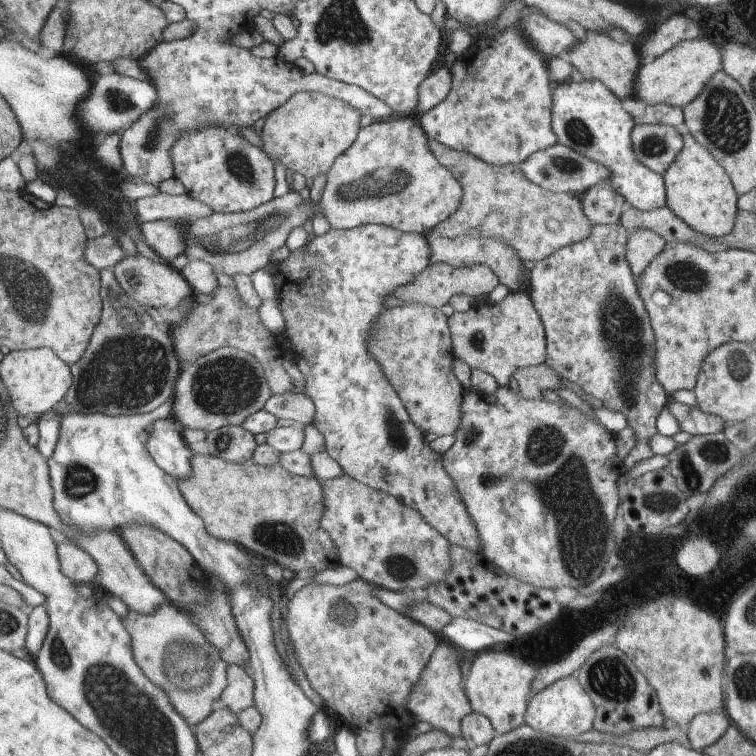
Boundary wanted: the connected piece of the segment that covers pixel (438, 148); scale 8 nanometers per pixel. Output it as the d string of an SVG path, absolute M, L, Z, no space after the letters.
M430 139L430 149L462 184L464 195L458 211L435 232L446 237L459 235L501 239L516 249L525 264L536 264L566 246L589 239L594 225L573 193L554 193L531 182L519 165L492 165L470 152L460 151Z

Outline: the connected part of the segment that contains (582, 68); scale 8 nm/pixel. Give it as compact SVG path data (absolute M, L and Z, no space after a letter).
M587 31L586 39L580 42L567 58L582 74L585 81L604 82L621 100L629 98L633 92L633 80L637 72L637 56L629 41L617 42L609 33Z

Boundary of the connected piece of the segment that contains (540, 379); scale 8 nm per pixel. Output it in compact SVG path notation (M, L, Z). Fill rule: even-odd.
M546 362L537 366L519 369L514 378L519 384L519 394L532 401L543 402L545 392L556 391L563 388L561 375Z

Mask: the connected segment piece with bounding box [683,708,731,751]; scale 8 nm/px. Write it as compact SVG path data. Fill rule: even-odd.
M721 708L719 711L694 716L683 736L687 736L694 751L700 751L703 747L713 744L730 724L729 718Z

